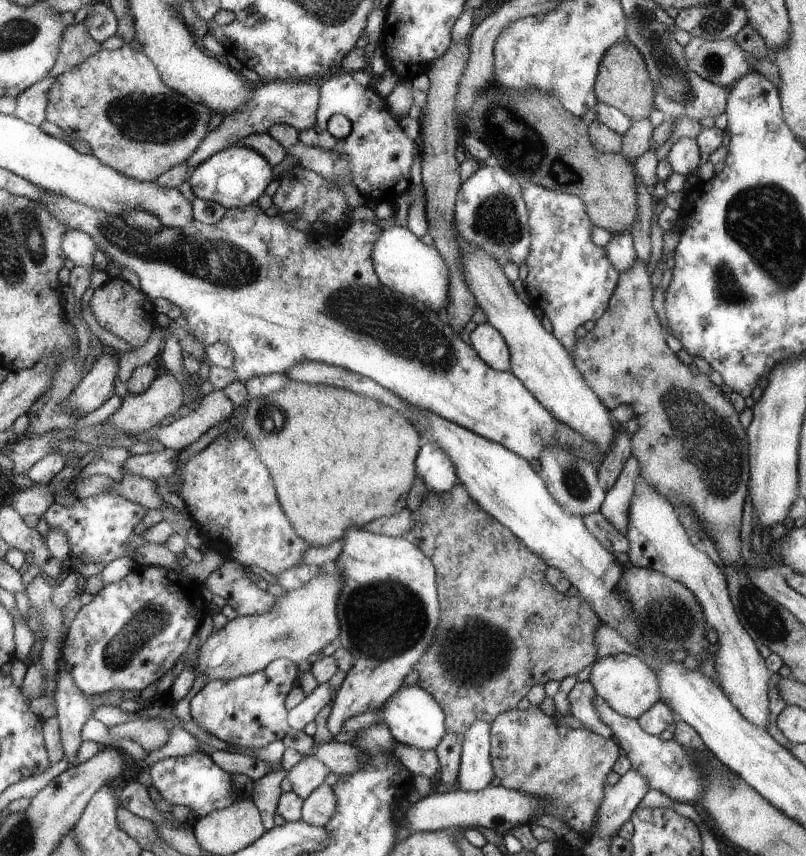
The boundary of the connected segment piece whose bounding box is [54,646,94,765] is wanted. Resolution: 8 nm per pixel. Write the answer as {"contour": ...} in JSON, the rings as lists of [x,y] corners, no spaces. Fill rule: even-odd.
{"contour":[[[64,646],[60,648],[58,662],[56,662],[54,700],[56,702],[56,716],[60,722],[63,757],[72,765],[78,758],[78,750],[83,743],[80,732],[94,713],[94,708],[90,704],[90,698],[74,684],[74,678],[72,678],[70,666],[64,660],[62,648]]]}

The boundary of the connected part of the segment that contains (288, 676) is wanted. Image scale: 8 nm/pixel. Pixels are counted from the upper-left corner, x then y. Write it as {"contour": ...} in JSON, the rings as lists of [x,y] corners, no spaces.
{"contour":[[[276,659],[264,670],[250,676],[241,676],[236,680],[212,680],[192,698],[191,716],[205,732],[217,736],[228,744],[242,748],[264,748],[275,741],[281,741],[290,726],[290,716],[284,700],[292,690],[292,684],[298,676],[293,662]]]}

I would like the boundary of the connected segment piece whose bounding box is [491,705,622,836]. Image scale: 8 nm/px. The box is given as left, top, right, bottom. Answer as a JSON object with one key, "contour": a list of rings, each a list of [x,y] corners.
{"contour":[[[530,705],[525,710],[516,708],[504,712],[491,724],[491,756],[494,774],[504,788],[514,788],[532,796],[544,796],[544,800],[556,800],[556,817],[560,822],[574,828],[578,834],[591,834],[598,819],[600,804],[604,800],[604,784],[619,760],[622,749],[614,739],[596,736],[586,728],[569,729],[565,736],[556,732],[552,718],[538,706]]]}

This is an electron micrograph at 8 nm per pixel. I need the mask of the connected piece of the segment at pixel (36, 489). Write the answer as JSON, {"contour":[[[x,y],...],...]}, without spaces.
{"contour":[[[33,484],[25,490],[14,493],[11,502],[12,508],[21,516],[42,516],[52,506],[54,494],[50,492],[48,484]]]}

